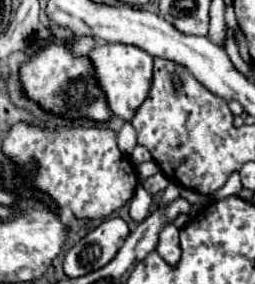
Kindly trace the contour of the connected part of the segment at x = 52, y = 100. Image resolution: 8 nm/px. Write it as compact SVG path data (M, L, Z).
M50 38L50 44L46 48L40 48L36 44L30 46L30 62L22 66L20 76L24 84L24 92L38 102L44 110L54 110L68 118L92 118L96 122L106 122L112 114L106 108L106 96L98 88L94 80L94 70L90 68L90 60L74 58L58 38Z

